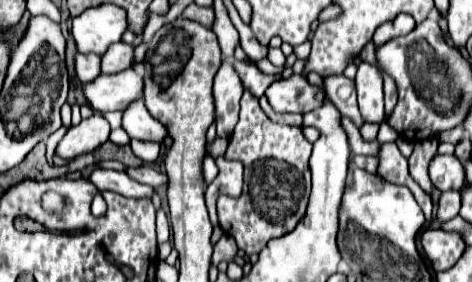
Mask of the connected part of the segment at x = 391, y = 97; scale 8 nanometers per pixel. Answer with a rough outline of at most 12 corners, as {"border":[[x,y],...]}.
{"border":[[385,73],[385,119],[397,103],[395,83]]}

